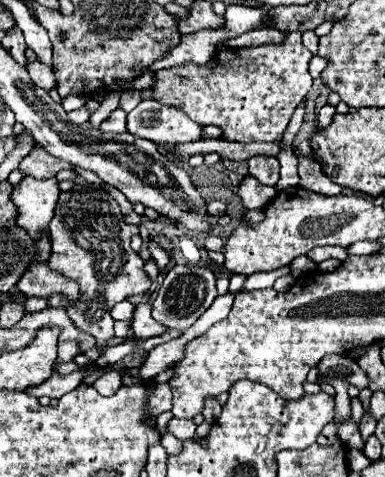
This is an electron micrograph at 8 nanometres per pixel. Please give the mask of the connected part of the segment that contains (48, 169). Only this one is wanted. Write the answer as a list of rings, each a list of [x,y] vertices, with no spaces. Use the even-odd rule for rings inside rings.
[[[33,149],[29,153],[27,159],[23,159],[17,167],[23,175],[31,175],[35,179],[51,179],[55,177],[57,171],[61,169],[73,169],[71,163],[67,161],[59,161],[57,157],[51,157],[49,153],[45,153],[45,149]]]

